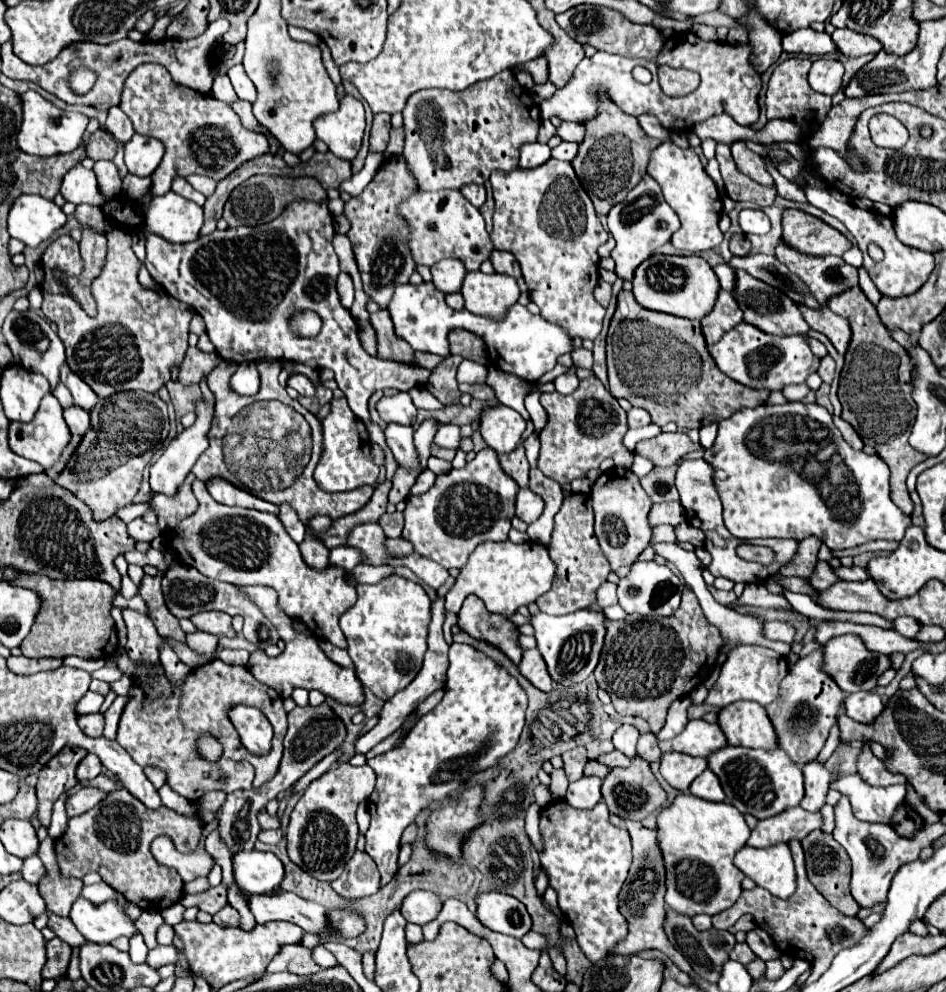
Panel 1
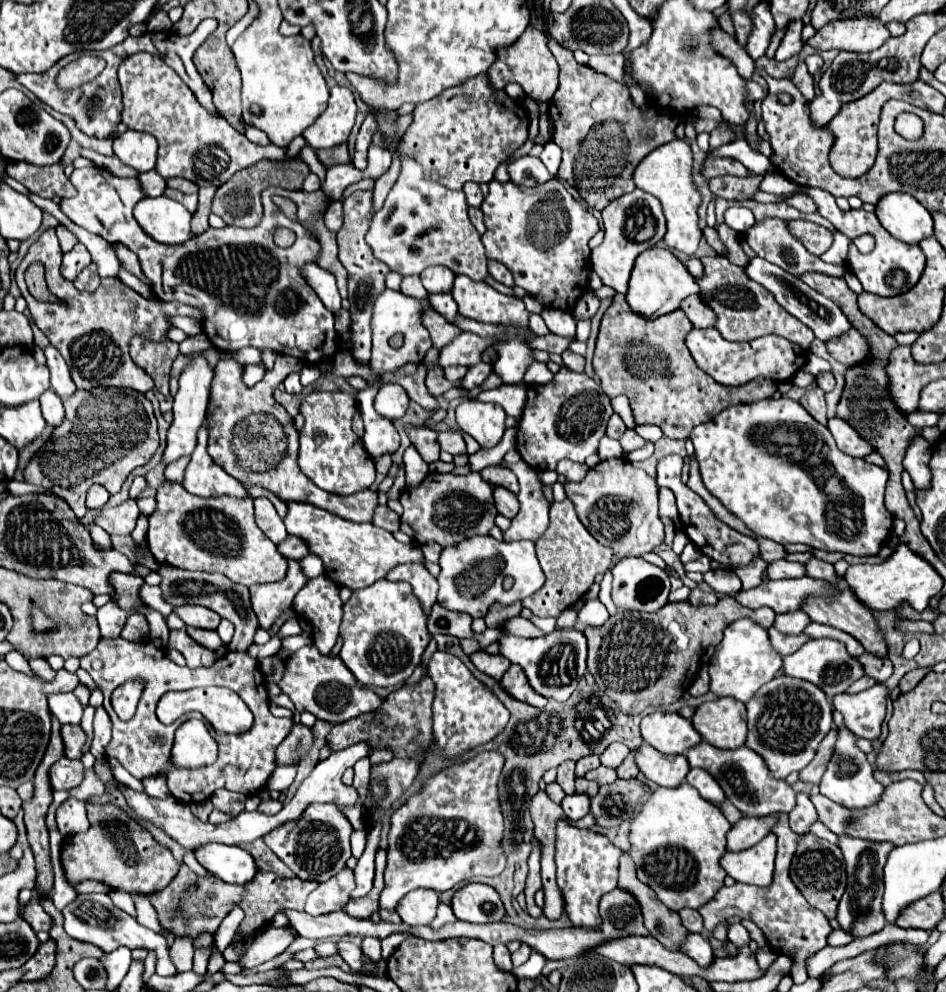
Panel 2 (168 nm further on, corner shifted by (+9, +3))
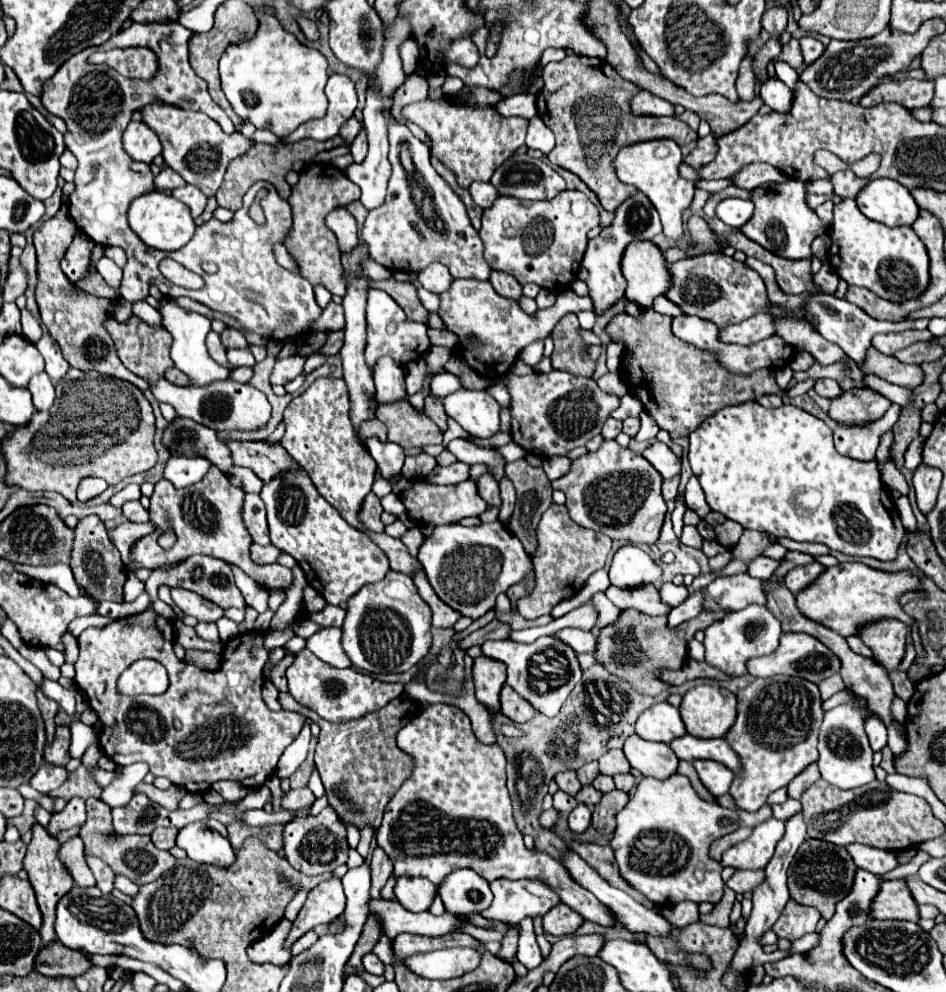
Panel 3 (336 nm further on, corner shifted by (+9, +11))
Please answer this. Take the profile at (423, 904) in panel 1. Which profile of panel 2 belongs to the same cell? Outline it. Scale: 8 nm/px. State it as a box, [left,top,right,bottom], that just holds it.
[396,889,440,925]

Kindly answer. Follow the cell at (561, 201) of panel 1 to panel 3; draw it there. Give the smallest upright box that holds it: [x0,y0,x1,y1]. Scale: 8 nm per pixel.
[482,191,598,291]

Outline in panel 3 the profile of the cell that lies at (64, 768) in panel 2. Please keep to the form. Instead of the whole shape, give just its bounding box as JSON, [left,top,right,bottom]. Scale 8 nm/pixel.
[30,763,68,793]

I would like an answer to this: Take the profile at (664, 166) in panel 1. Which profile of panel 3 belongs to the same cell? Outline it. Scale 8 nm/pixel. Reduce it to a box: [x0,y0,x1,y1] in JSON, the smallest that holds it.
[614,139,694,241]

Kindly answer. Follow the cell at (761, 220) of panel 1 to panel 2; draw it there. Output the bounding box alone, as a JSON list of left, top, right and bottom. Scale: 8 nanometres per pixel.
[724,207,756,233]

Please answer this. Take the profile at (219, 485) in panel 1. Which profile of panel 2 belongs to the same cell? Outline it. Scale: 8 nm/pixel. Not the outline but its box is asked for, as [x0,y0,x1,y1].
[182,419,248,497]

